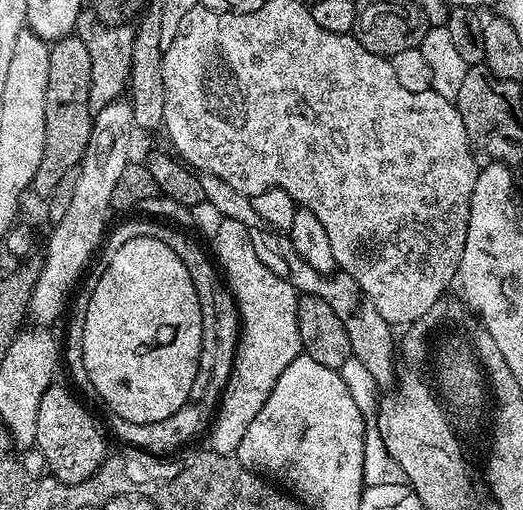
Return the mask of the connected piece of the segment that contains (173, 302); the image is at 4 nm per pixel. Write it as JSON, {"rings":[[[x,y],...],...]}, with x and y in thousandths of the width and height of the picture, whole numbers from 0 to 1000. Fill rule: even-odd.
{"rings":[[[264,463],[239,475],[239,482],[231,482],[231,490],[224,490],[224,498],[216,498],[216,506],[195,522],[197,535],[191,537],[174,582],[164,582],[163,588],[166,606],[163,608],[161,710],[170,747],[182,759],[180,775],[205,790],[207,810],[212,816],[239,820],[239,827],[249,831],[308,827],[308,820],[323,820],[323,812],[338,812],[338,804],[354,796],[354,788],[361,782],[361,765],[369,765],[369,749],[377,735],[379,694],[384,688],[384,600],[377,584],[377,569],[369,561],[369,545],[361,545],[361,529],[354,529],[354,514],[346,514],[346,506],[338,506],[338,498],[331,498],[331,490],[315,482],[315,475],[283,463]]]}

